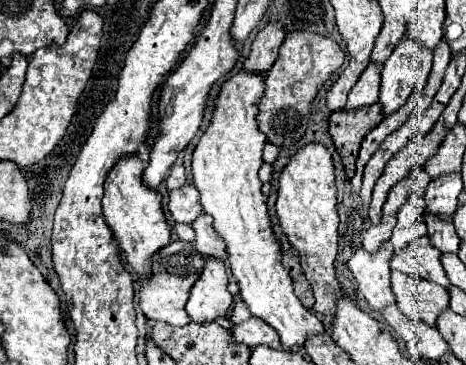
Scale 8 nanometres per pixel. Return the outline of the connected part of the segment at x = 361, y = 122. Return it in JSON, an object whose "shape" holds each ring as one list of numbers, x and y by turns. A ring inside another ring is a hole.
{"shape":[[374,103,360,109,338,109,330,115,330,135,340,153,348,179,354,177,356,157,366,133,382,121,382,105]]}

